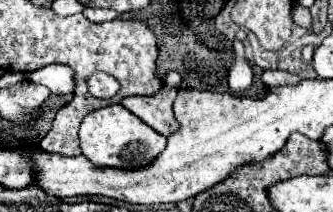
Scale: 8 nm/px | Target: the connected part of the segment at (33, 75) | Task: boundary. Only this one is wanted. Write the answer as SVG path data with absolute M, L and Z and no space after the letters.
M51 64L51 66L45 66L41 70L29 72L27 78L35 84L47 86L53 94L71 94L75 88L73 70L69 66L63 66L63 64Z

